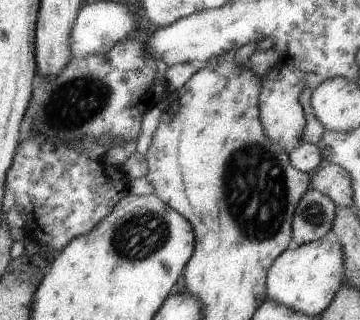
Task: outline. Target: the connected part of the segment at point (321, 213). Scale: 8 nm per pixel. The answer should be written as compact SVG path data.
M309 189L299 199L291 223L291 236L299 246L314 240L324 239L333 229L333 221L338 207L318 190Z

